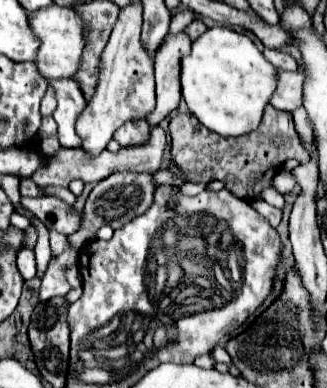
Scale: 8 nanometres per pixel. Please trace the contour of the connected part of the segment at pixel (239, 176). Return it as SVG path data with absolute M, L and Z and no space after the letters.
M266 106L264 122L258 130L238 138L218 136L188 114L178 114L170 120L170 136L172 136L170 170L182 174L190 182L222 180L226 184L226 190L234 192L242 200L260 198L260 190L272 186L274 174L282 168L286 160L296 158L298 162L306 162L310 158L294 130L292 114L276 110L272 106Z

